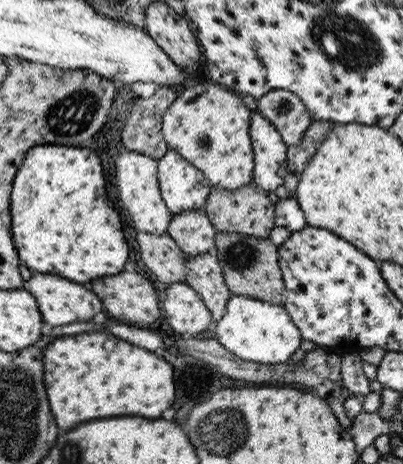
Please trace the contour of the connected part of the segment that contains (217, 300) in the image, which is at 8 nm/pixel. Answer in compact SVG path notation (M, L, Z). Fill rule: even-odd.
M212 252L185 257L184 282L200 296L215 322L224 315L225 303L231 295L225 286L218 260Z

